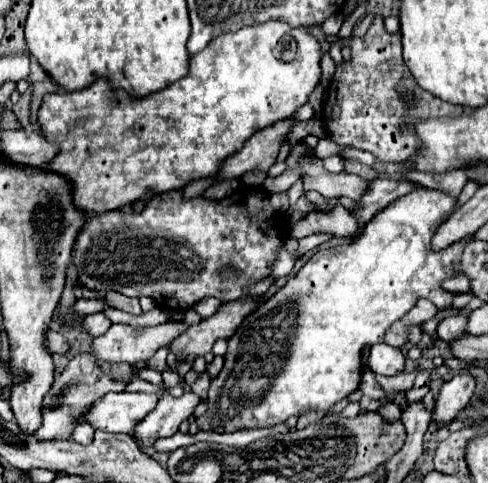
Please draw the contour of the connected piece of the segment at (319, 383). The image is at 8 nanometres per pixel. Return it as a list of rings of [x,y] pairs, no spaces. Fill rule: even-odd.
[[[415,188],[415,192],[409,192],[407,196],[395,200],[393,204],[389,204],[385,210],[377,212],[373,216],[373,220],[365,226],[363,230],[363,236],[355,238],[353,244],[349,246],[337,246],[337,248],[327,248],[327,250],[319,250],[315,252],[315,256],[311,260],[305,262],[305,266],[299,270],[299,274],[295,278],[289,278],[289,282],[279,290],[275,292],[271,298],[267,298],[267,302],[263,302],[253,314],[249,314],[243,322],[243,326],[237,330],[235,336],[231,336],[227,340],[227,354],[225,354],[225,364],[223,364],[223,370],[215,376],[215,380],[211,380],[211,388],[209,388],[209,396],[207,396],[207,412],[203,416],[197,418],[197,426],[199,430],[205,430],[205,432],[237,432],[237,430],[243,430],[243,428],[267,428],[267,426],[275,426],[279,422],[285,422],[289,416],[295,416],[299,414],[301,408],[305,406],[313,406],[317,410],[325,410],[329,406],[333,406],[335,402],[339,402],[341,398],[349,396],[351,392],[355,392],[359,388],[359,380],[361,380],[361,350],[367,346],[367,344],[377,344],[377,342],[383,342],[383,336],[387,332],[387,328],[401,320],[413,306],[419,298],[427,298],[431,300],[439,310],[447,308],[455,294],[451,292],[445,292],[441,288],[443,280],[447,278],[453,278],[457,276],[457,272],[453,270],[453,262],[459,260],[459,256],[463,254],[463,244],[467,240],[461,240],[441,252],[433,252],[431,250],[431,236],[435,234],[437,226],[441,224],[441,220],[453,212],[457,208],[457,198],[451,198],[439,190],[427,190],[427,188]]]

